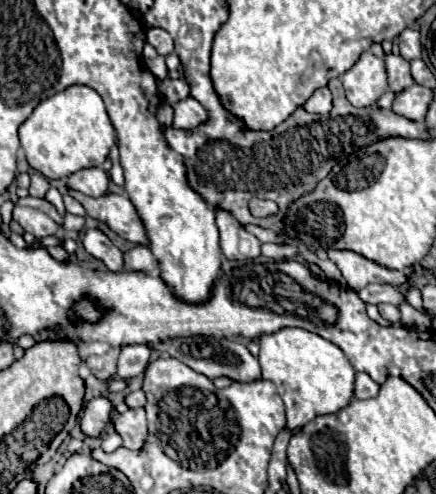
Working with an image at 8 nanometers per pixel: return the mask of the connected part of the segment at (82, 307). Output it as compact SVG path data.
M81 300L75 304L75 314L83 320L89 320L89 322L97 322L101 318L101 312L99 308L91 302L91 300Z

